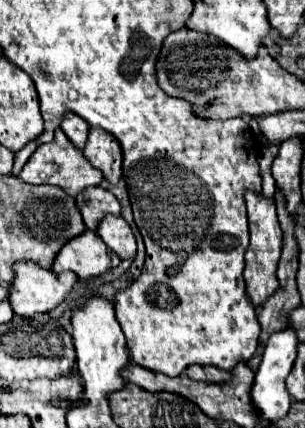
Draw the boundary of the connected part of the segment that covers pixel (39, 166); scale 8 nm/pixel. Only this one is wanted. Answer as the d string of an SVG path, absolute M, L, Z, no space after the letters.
M56 129L56 135L54 135L54 141L48 143L48 145L40 145L32 157L28 159L28 163L24 165L24 169L18 173L18 177L26 183L34 183L34 185L40 185L40 183L48 183L48 185L58 185L62 187L64 191L68 191L68 195L76 197L82 189L90 187L90 185L100 185L102 183L102 175L100 171L96 171L82 155L82 151L78 151L70 141L68 137L64 135L62 129Z

